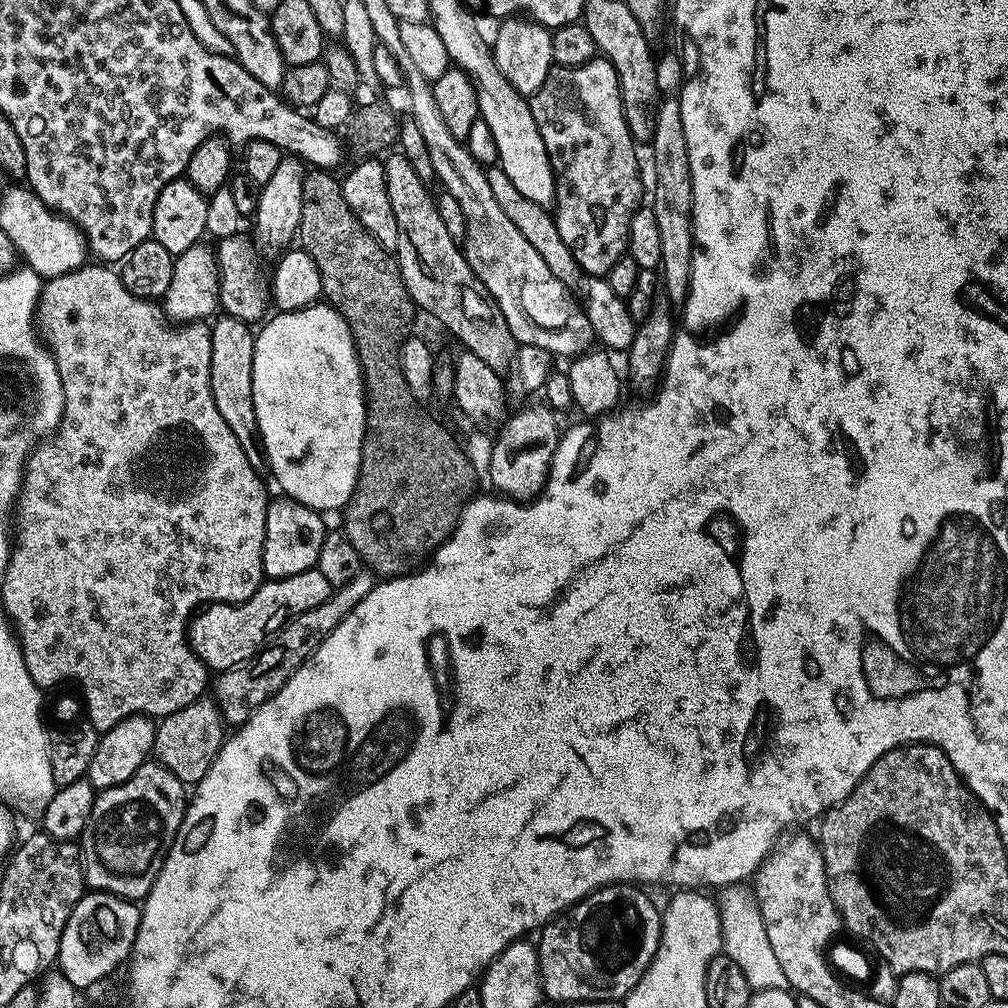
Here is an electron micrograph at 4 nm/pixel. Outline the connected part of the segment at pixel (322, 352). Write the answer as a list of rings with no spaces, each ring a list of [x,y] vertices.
[[[324,302],[275,318],[277,320],[269,319],[255,337],[253,366],[253,400],[267,467],[276,475],[284,491],[281,493],[287,499],[302,502],[302,506],[321,514],[343,513],[360,481],[367,434],[368,397],[365,396],[365,380],[355,338],[342,315]]]

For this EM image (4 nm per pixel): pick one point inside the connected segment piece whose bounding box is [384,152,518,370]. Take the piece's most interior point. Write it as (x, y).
(439, 279)

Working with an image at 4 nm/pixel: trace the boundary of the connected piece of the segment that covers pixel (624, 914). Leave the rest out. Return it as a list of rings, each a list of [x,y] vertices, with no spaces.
[[[620,886],[603,888],[601,892],[586,897],[581,904],[575,904],[564,915],[557,916],[539,933],[540,977],[549,1001],[552,999],[556,1004],[567,1006],[595,1000],[624,1002],[631,992],[633,995],[639,989],[642,978],[660,953],[664,917],[661,905],[656,905],[650,897],[642,897],[639,904],[624,892],[627,891]]]

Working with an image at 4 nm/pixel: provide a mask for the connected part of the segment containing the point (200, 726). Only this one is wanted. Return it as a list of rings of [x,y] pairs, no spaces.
[[[215,699],[199,700],[194,706],[165,717],[158,725],[153,757],[157,763],[170,770],[185,786],[200,784],[213,761],[224,747],[228,730]]]

